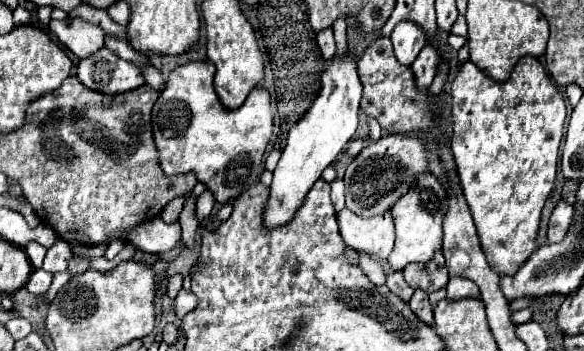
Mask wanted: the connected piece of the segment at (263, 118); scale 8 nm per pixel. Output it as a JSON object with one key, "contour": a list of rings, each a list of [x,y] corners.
{"contour":[[[211,61],[175,67],[153,105],[151,123],[163,171],[167,175],[193,171],[219,203],[229,203],[261,181],[263,155],[273,133],[273,111],[271,95],[261,85],[249,93],[241,107],[227,109],[213,89],[213,73]]]}

